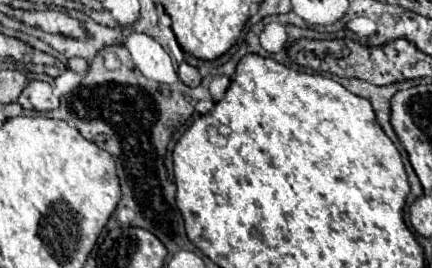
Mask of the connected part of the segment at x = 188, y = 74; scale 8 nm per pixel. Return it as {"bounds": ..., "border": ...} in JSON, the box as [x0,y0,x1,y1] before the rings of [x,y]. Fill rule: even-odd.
{"bounds":[178,62,202,88],"border":[[[182,62],[182,64],[178,66],[178,76],[180,76],[180,80],[182,80],[186,86],[190,86],[190,88],[200,86],[200,82],[202,82],[200,72],[198,72],[194,66],[186,64],[186,62]]]}

